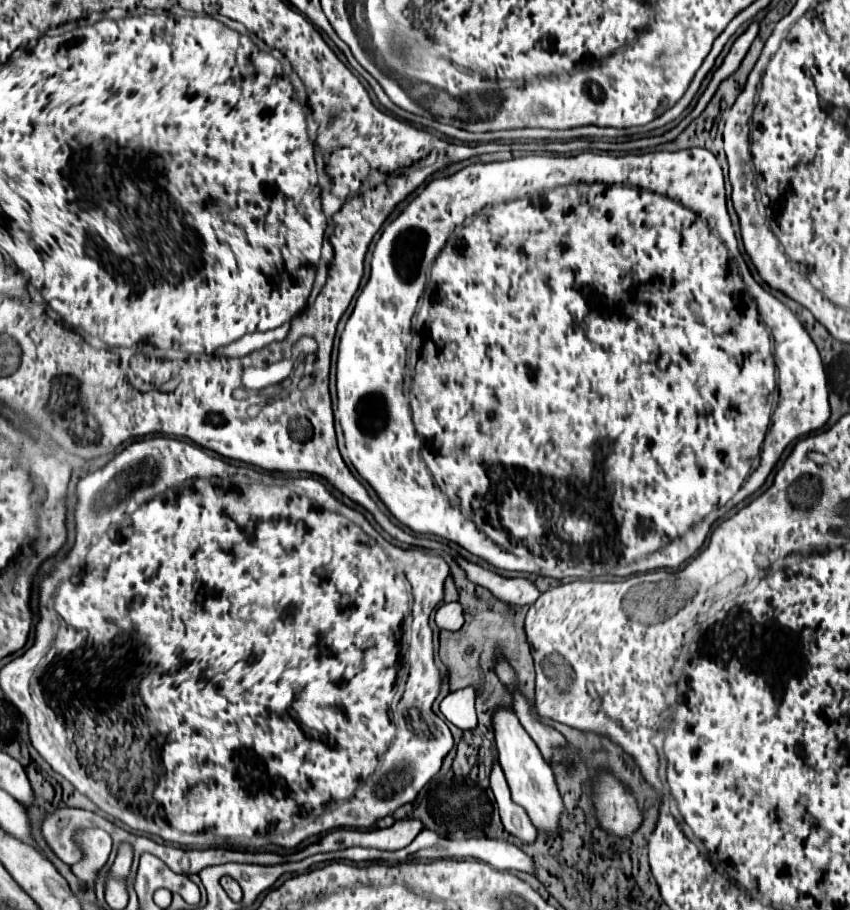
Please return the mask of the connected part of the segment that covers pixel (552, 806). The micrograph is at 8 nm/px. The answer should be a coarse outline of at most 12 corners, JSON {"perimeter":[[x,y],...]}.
{"perimeter":[[511,707],[493,711],[499,763],[539,831],[563,801],[549,763]]}

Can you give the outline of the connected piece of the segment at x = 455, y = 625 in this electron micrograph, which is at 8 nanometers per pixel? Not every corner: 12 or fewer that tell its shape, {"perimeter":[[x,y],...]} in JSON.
{"perimeter":[[447,603],[435,613],[439,629],[459,631],[459,603]]}

